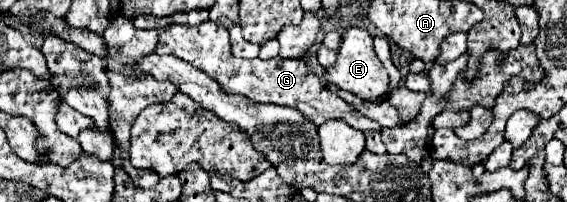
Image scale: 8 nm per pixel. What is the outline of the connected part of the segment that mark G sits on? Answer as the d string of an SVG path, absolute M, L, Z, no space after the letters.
M206 21L198 27L186 27L186 25L172 25L168 29L160 29L160 41L156 47L158 55L174 55L192 67L204 71L214 81L220 83L220 87L226 93L238 93L248 97L250 101L258 103L274 103L274 105L288 105L304 113L314 125L322 125L328 119L346 119L348 125L360 131L380 131L381 127L376 121L362 117L358 111L354 111L346 101L342 101L336 93L328 91L322 81L318 81L318 75L306 65L302 59L282 59L274 57L270 61L262 59L236 59L230 51L230 39L224 27L218 27L212 21Z

